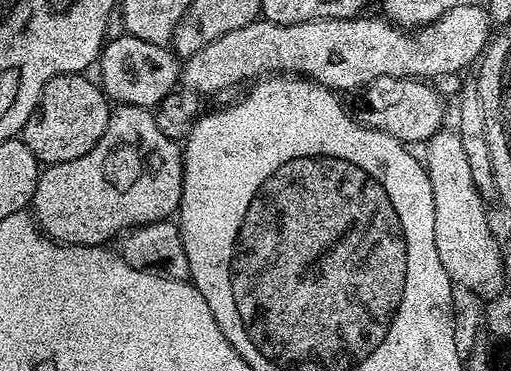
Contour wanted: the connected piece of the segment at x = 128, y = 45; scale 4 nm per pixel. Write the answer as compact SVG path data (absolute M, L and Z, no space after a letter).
M121 33L118 39L110 38L103 48L99 60L99 83L114 104L157 109L178 88L182 64L182 60L168 46Z

